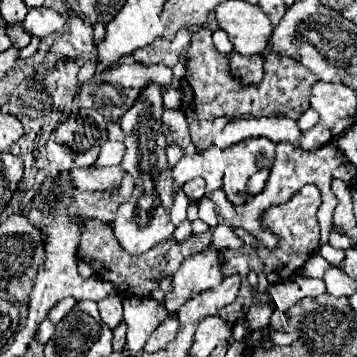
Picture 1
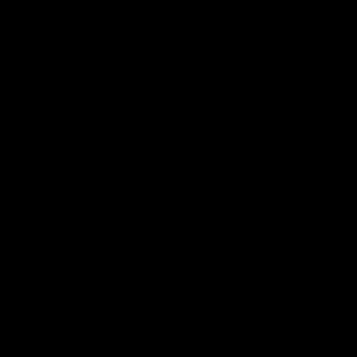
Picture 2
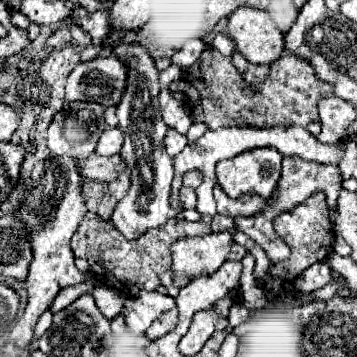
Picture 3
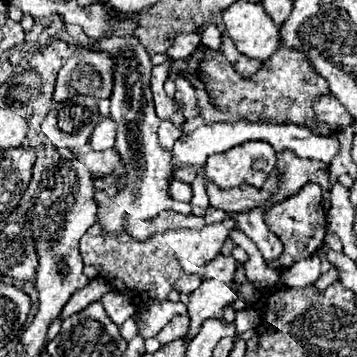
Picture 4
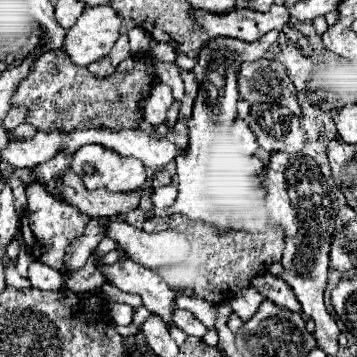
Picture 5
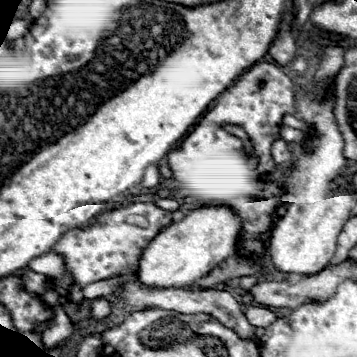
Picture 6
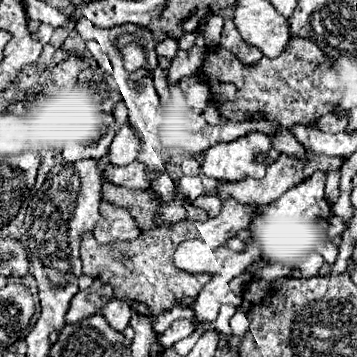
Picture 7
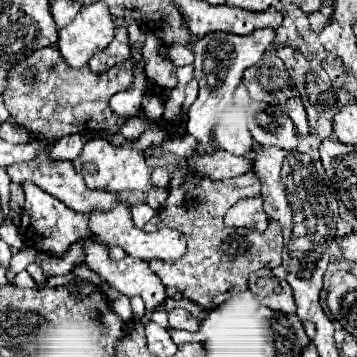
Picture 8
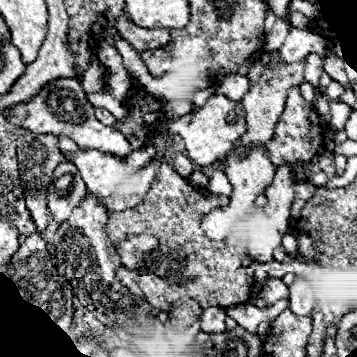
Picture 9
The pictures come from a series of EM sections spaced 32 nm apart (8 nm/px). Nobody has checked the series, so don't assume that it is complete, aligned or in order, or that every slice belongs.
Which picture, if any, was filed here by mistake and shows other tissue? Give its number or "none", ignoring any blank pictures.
6

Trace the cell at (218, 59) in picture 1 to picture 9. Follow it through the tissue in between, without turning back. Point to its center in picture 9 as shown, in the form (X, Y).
(225, 32)

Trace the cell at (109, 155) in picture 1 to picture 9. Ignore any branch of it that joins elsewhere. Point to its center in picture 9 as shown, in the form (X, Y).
(104, 174)

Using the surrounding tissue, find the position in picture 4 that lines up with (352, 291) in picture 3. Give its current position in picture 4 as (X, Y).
(344, 286)

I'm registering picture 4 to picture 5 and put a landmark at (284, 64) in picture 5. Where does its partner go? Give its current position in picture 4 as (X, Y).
(64, 59)

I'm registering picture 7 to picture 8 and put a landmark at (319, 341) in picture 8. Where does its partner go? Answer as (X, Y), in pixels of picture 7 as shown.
(43, 351)

